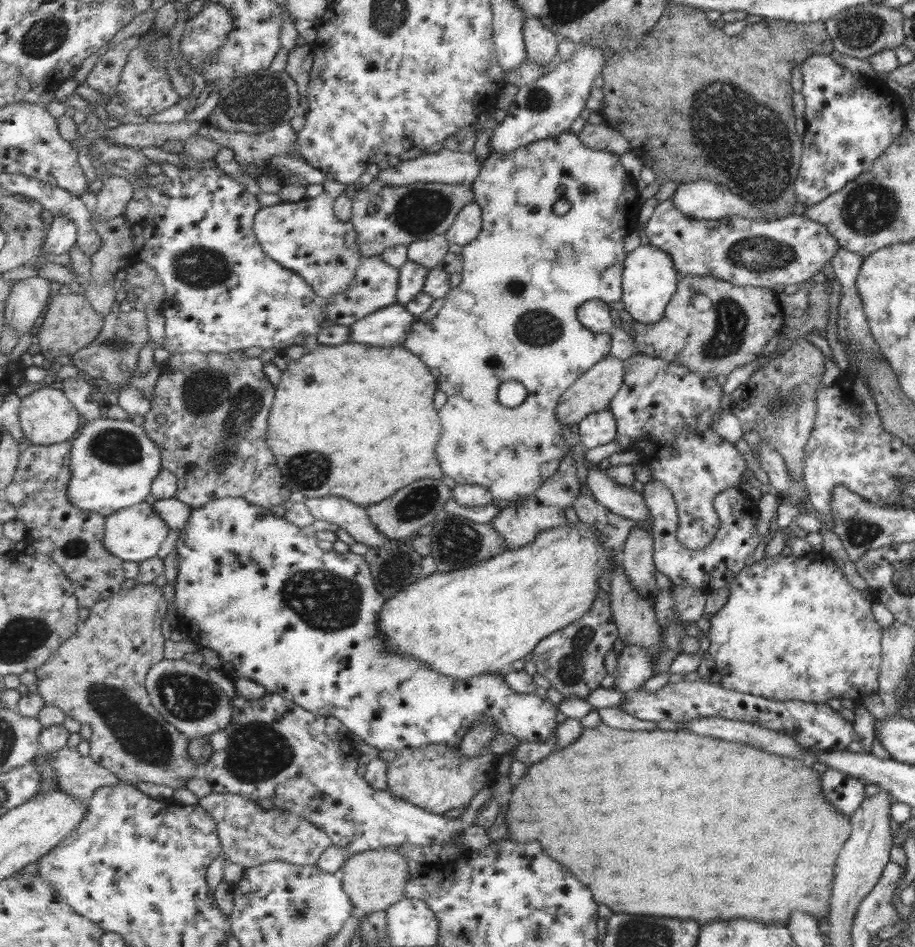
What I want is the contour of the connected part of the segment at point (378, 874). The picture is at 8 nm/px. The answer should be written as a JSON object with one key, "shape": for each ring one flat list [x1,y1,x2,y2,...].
{"shape":[[383,848,349,856,341,868,340,877,345,892,351,897,355,908,369,914,379,910,386,911,406,898,406,886,412,865,400,850]]}

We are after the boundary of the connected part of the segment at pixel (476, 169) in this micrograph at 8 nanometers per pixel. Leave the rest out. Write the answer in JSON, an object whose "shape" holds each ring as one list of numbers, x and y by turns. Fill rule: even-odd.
{"shape":[[442,149,438,153,419,155,414,159,403,161,400,165,379,170,377,177,387,186,394,186,395,188,409,186,416,182,467,183,473,185,484,166,485,160,479,161,473,152,451,152,451,150]]}

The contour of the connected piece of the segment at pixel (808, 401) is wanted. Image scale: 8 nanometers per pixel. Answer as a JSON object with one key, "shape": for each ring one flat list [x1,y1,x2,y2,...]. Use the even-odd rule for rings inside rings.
{"shape":[[804,341,792,344,782,354,758,367,743,386,739,385,739,388,743,388,742,395,731,399,730,413,739,421,741,432,755,430,766,445,777,451,782,462,785,463,788,475,795,483,802,482,803,451,816,415,815,391,820,385,824,361,821,351,812,344,807,344]]}

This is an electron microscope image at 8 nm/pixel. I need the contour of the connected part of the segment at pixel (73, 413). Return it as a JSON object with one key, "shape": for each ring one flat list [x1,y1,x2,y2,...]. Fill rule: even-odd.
{"shape":[[33,387,22,392,20,421,28,444,50,445,71,441,79,433,81,418,61,389]]}

